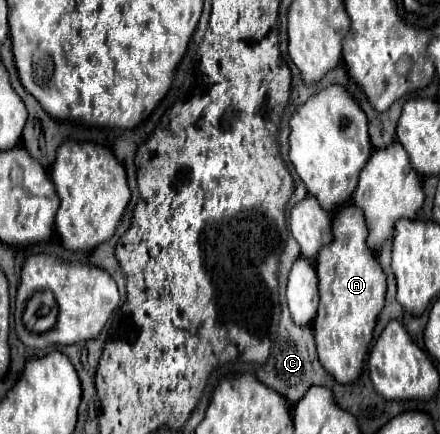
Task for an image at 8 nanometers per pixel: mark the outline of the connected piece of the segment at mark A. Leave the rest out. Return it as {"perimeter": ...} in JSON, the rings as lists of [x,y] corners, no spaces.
{"perimeter":[[[353,203],[343,205],[333,217],[331,231],[333,241],[327,243],[315,259],[321,301],[313,331],[321,365],[335,377],[335,381],[353,383],[361,373],[367,347],[373,339],[375,319],[383,309],[387,277],[375,253],[367,247],[367,229],[361,209]]]}

